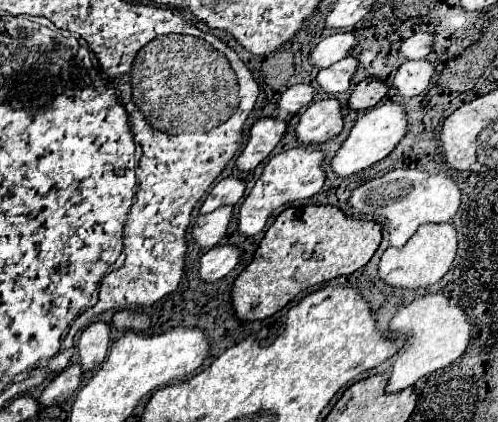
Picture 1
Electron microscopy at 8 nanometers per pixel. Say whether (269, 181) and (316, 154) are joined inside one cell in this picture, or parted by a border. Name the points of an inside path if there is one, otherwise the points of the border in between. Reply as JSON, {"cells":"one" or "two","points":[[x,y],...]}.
{"cells":"one","points":[[295,172]]}

